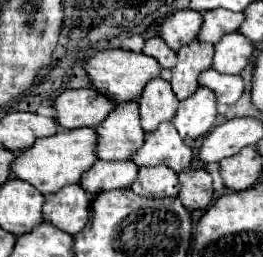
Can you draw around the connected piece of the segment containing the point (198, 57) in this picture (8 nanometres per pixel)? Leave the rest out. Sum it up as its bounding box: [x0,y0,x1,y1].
[170,41,214,99]

